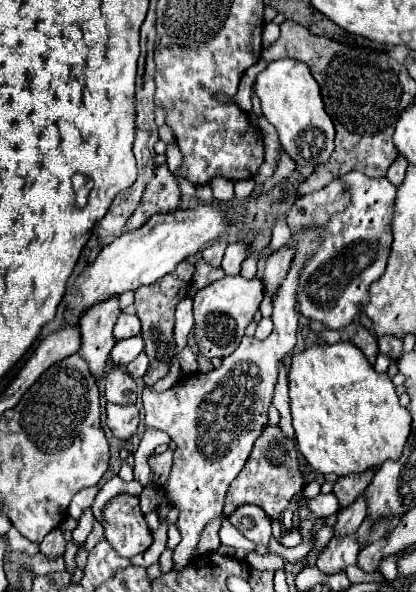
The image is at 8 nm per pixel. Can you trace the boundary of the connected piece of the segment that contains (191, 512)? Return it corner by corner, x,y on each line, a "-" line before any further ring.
335,178
319,192
301,196
289,216
287,224
291,232
299,232
299,248
291,262
291,268
273,296
273,332
265,340
255,340
243,336
239,348
223,360
223,366
207,374
183,376
173,388
165,392
155,392
153,386
143,388
143,410
145,426
165,430
177,444
171,474
163,484
165,496
175,508
179,508
177,528
181,532
181,542
173,554
173,570
181,570
189,564
199,544
203,528
223,514
225,496
229,484
241,472
247,456
251,454
253,442
267,424
267,408
271,404
273,386
277,380
279,362
293,350
297,334
297,300
295,288
299,288
299,276
303,264
321,248
323,228
335,212
351,202
351,194
341,178

